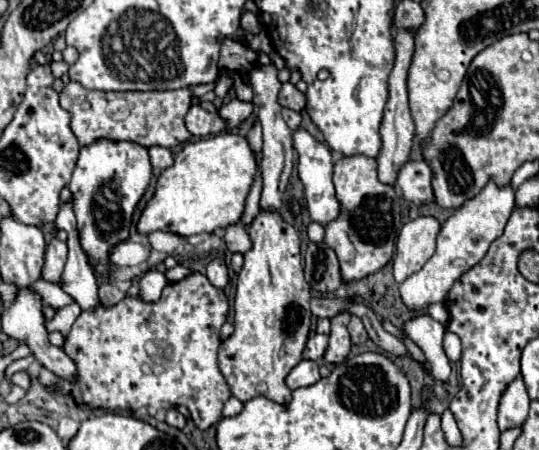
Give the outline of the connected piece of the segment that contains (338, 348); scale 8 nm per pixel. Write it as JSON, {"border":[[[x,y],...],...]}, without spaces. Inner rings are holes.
{"border":[[[340,313],[336,317],[332,317],[332,331],[330,331],[330,345],[324,353],[326,363],[342,363],[348,353],[350,353],[350,335],[348,335],[348,321],[352,315],[348,313]]]}

